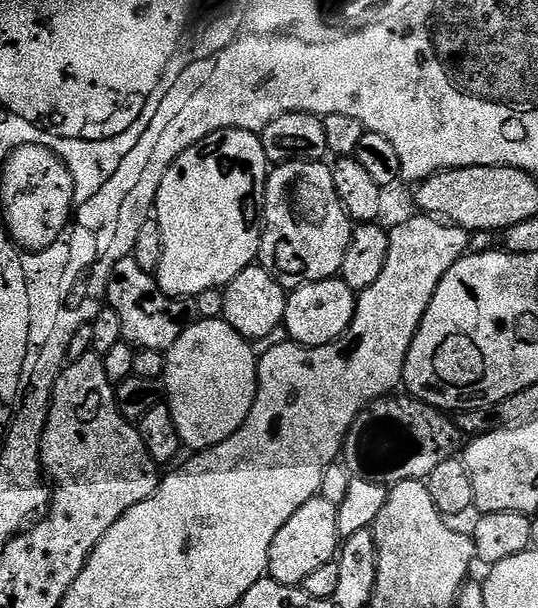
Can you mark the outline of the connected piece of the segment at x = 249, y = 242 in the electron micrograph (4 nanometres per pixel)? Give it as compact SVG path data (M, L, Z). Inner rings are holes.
M244 127L211 133L169 164L167 173L163 173L155 204L159 233L163 233L163 261L159 261L155 278L163 293L172 299L189 299L206 289L224 289L232 279L239 277L239 273L243 273L243 269L258 262L265 182L269 179L270 170L271 164L261 144L260 134L246 131Z

